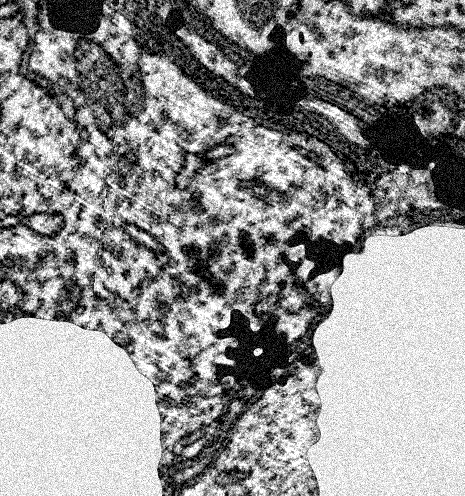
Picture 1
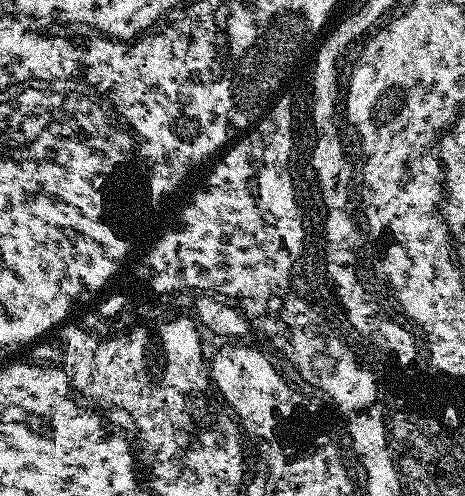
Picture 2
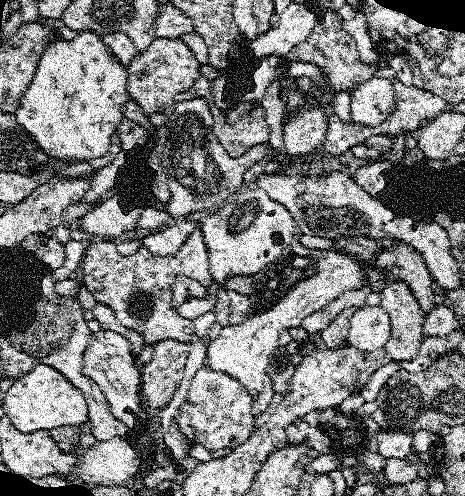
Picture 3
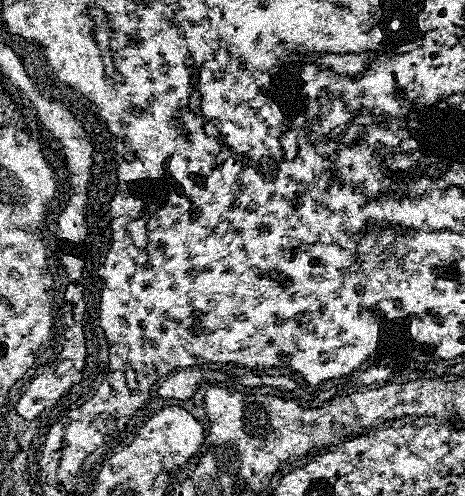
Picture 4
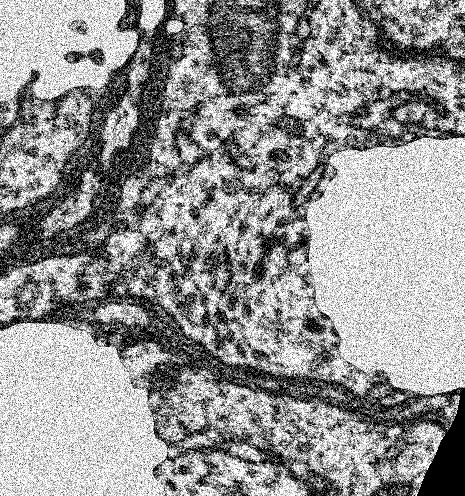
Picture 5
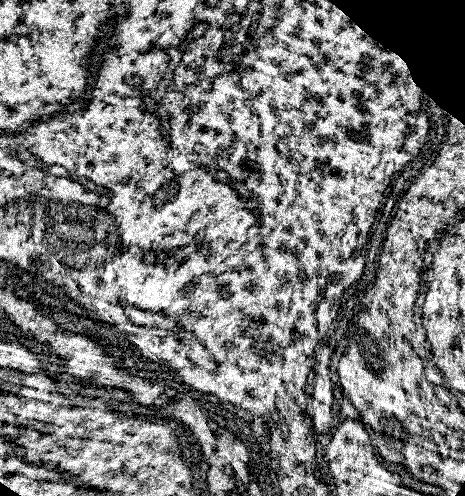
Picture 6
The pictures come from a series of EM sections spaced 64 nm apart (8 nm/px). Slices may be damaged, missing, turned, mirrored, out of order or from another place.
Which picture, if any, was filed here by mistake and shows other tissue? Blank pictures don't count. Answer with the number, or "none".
3

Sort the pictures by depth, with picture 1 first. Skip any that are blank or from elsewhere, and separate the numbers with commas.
1, 5, 6, 2, 4

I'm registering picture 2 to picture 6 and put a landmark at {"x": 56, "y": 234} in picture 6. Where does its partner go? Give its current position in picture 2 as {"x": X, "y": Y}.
{"x": 277, "y": 52}

